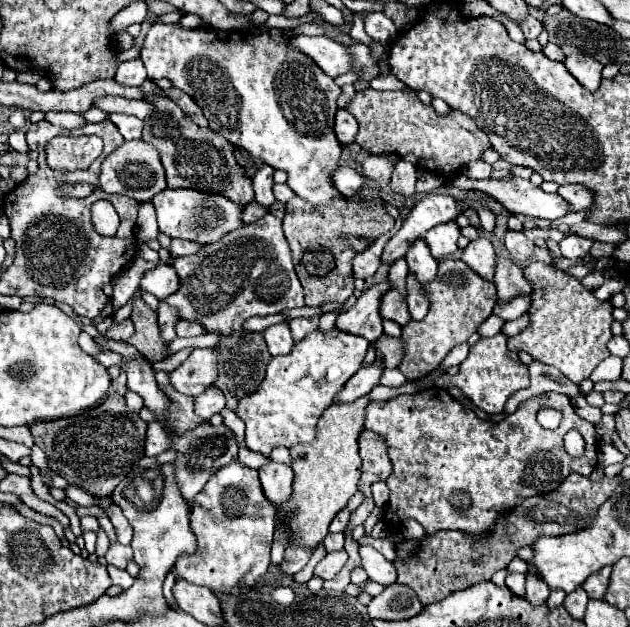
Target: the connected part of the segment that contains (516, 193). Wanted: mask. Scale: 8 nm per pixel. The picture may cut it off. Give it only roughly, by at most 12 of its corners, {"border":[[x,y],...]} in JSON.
{"border":[[469,179],[461,189],[479,189],[513,215],[547,221],[571,213],[559,193],[545,193],[525,179]]}

